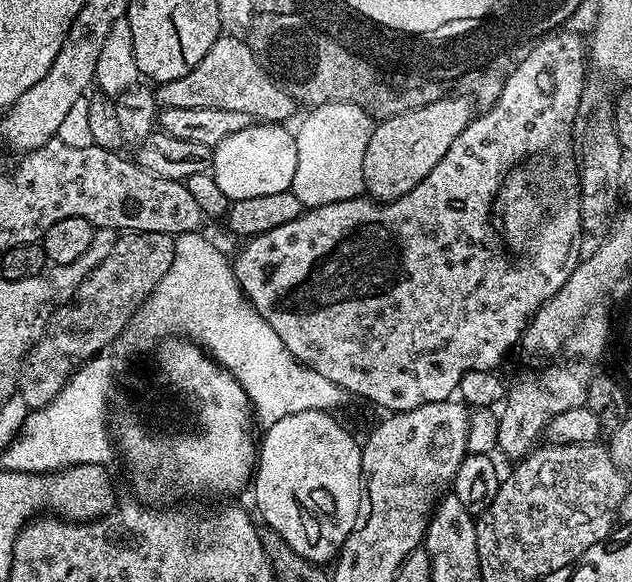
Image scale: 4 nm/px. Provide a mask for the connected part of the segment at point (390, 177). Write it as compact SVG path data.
M452 99L374 128L368 147L364 150L363 181L369 198L377 199L379 203L391 203L394 199L404 197L404 193L416 189L416 185L420 185L420 181L424 181L424 177L436 169L440 157L448 153L452 141L464 133L474 116L465 100Z

